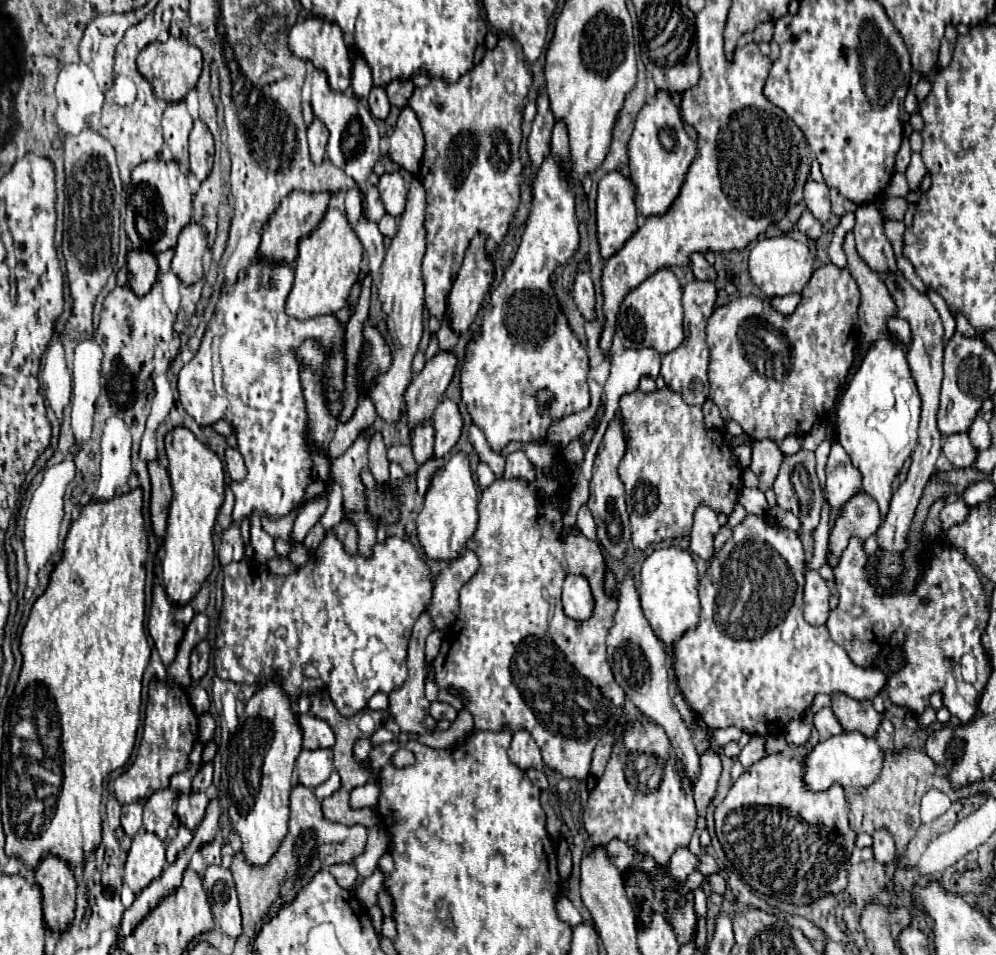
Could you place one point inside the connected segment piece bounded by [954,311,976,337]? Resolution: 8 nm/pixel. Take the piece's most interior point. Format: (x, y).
(962, 325)

